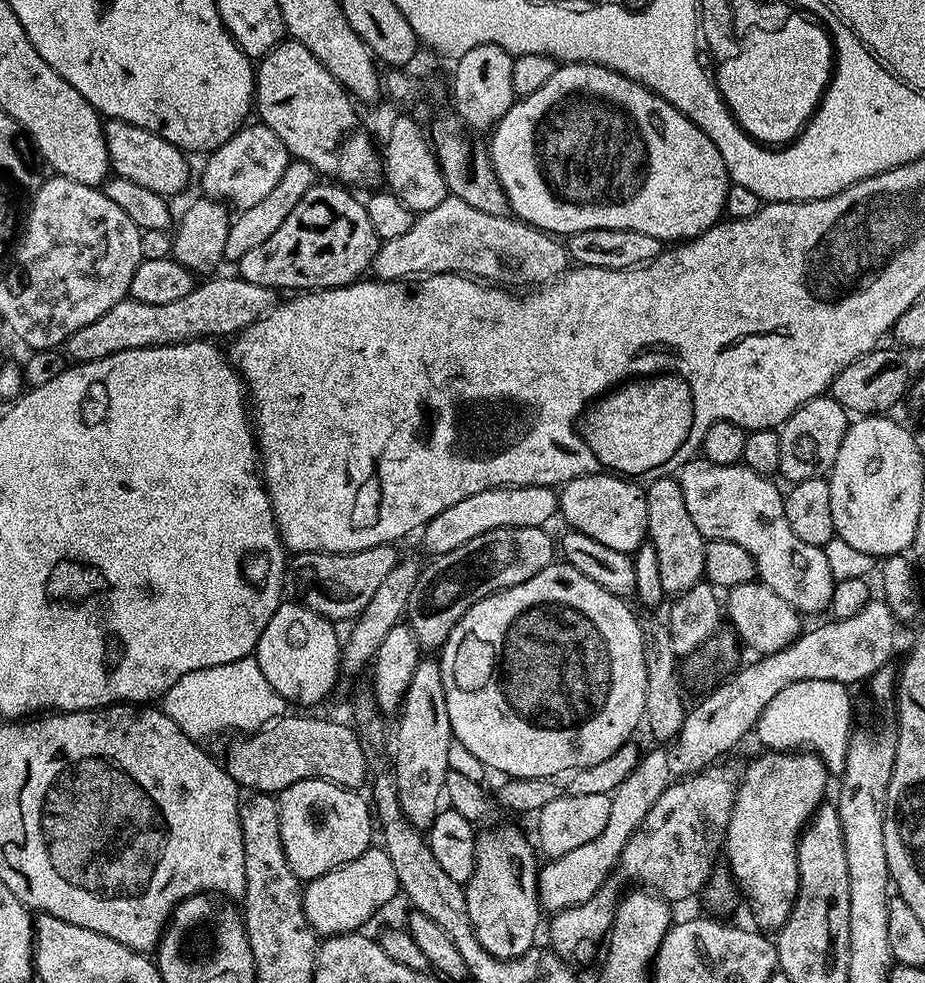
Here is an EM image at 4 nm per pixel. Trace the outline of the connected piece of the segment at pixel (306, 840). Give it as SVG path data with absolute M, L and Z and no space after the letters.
M322 780L294 782L279 793L282 846L286 850L286 862L290 862L290 870L301 882L313 880L338 866L349 864L367 848L373 847L374 814L369 801L364 801L360 794L359 791Z

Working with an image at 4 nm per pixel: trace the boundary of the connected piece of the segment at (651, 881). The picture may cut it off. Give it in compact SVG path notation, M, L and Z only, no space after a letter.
M724 763L710 764L700 772L671 784L654 802L654 806L650 806L650 814L642 818L638 830L632 833L620 855L621 869L632 868L633 874L644 883L641 885L647 886L669 902L690 899L699 888L703 889L707 885L717 867L716 855L719 852L721 855L726 840L730 814L742 775L741 765Z

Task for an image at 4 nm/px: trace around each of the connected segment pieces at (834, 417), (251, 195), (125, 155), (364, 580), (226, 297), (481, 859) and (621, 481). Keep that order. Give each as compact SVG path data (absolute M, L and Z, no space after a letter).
M829 395L818 396L808 403L804 403L779 429L781 443L781 457L779 458L779 475L785 477L787 483L800 483L819 479L827 475L837 460L838 447L848 430L850 418L841 404Z
M259 122L245 123L221 148L213 148L205 160L208 161L204 164L204 177L200 180L204 187L203 195L215 198L236 210L262 202L262 198L266 198L266 194L270 194L270 190L278 186L290 163L282 138L278 138L278 134L270 130L270 126Z
M108 118L104 120L104 141L115 175L130 178L130 182L138 182L138 186L146 186L146 190L165 198L173 198L187 186L189 157L166 138L125 120Z
M379 544L361 552L297 552L284 569L285 593L333 622L355 621L370 606L378 586L386 582L398 563L392 544Z
M236 274L220 275L205 279L208 280L205 284L204 281L197 283L196 288L186 294L186 298L177 298L163 306L150 306L150 302L138 302L131 298L120 300L110 306L110 310L106 310L98 322L90 322L90 326L82 326L82 330L74 330L74 334L70 334L66 341L67 359L85 364L110 354L118 354L122 350L153 348L159 344L183 344L185 340L220 338L216 336L232 338L276 307L277 289L246 282Z
M489 827L477 835L474 874L468 879L464 893L466 910L480 945L494 958L513 960L537 943L536 931L542 917L540 891L536 885L537 853L533 841L531 844L518 829L498 827Z
M619 474L579 476L559 489L559 515L564 515L567 527L574 532L590 534L590 538L611 546L613 550L635 554L648 534L645 489L639 483Z

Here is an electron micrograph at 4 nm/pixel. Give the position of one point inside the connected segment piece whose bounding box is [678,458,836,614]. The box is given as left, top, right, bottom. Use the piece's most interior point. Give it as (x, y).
(734, 503)

